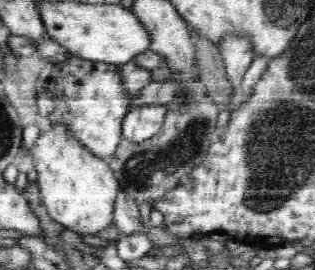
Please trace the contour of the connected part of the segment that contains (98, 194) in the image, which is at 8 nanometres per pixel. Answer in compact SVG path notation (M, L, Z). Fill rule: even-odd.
M63 117L53 118L46 129L39 131L39 136L28 151L33 162L33 169L37 171L36 184L39 186L42 202L52 220L80 235L98 232L112 224L113 201L115 201L115 191L118 185L113 168L108 159L93 153L84 141L76 137L71 122Z

